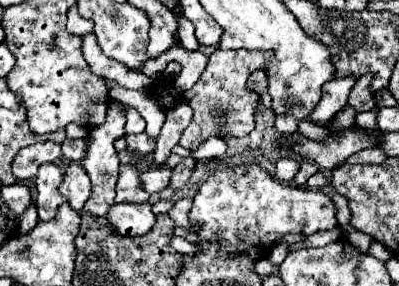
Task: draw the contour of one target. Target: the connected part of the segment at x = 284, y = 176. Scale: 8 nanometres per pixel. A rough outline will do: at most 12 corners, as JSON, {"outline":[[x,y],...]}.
{"outline":[[291,158],[275,162],[275,176],[291,182],[299,170],[299,162]]}

